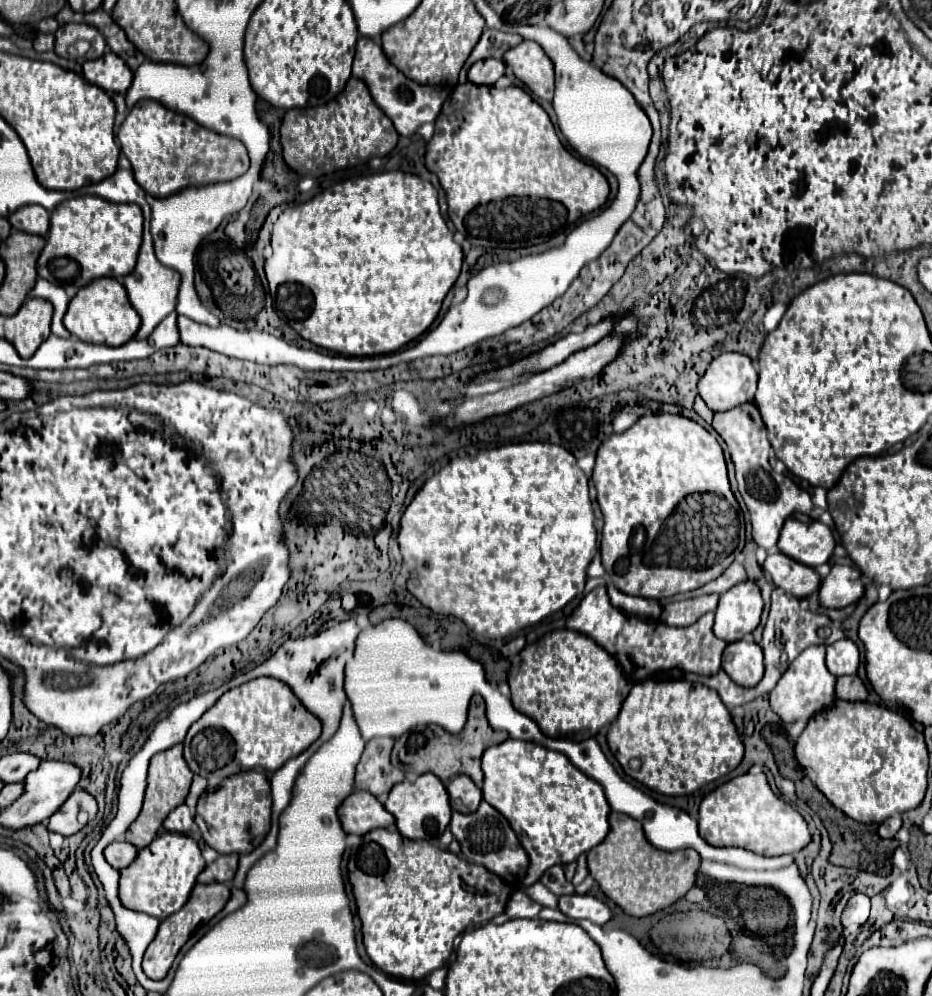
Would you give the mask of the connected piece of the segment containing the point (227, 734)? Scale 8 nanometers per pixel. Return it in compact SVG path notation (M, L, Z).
M258 678L224 692L216 704L190 726L184 740L184 758L194 774L216 780L254 768L274 772L304 752L320 732L322 722L306 710L284 682Z

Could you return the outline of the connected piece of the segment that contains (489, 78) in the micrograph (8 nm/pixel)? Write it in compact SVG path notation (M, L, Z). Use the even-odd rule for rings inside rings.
M488 58L488 60L476 62L468 70L468 78L474 84L494 84L500 76L504 76L504 72L506 72L506 64L502 60Z

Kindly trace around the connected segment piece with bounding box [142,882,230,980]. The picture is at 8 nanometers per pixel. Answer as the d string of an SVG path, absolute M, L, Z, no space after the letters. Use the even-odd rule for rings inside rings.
M218 882L216 884L196 884L192 894L190 894L190 900L186 902L186 906L178 914L172 914L170 918L160 922L160 930L158 930L156 938L152 940L152 944L148 946L146 954L144 954L142 968L144 968L146 976L150 976L152 980L162 980L168 974L168 970L170 970L176 954L180 952L180 948L188 942L188 938L194 932L194 928L200 922L212 920L224 908L228 898L230 898L230 888L224 886L224 884L218 884Z

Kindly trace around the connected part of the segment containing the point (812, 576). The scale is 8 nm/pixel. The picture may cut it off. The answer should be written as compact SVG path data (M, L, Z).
M780 552L770 554L762 568L770 572L774 586L786 590L786 594L792 594L796 598L812 596L822 584L822 578L814 568L802 566L800 562L794 562Z

